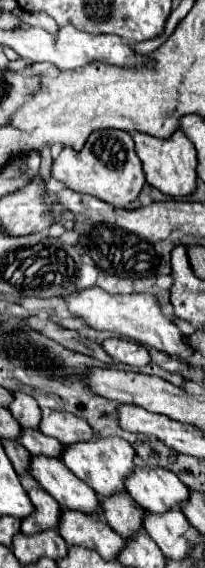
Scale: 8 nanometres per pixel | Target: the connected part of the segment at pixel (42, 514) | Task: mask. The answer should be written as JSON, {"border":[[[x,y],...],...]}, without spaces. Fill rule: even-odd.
{"border":[[[40,487],[30,489],[28,495],[32,497],[36,511],[30,517],[22,519],[22,533],[34,535],[34,533],[40,533],[40,531],[56,529],[58,523],[60,523],[60,513],[62,513],[60,503],[56,503],[56,499],[52,499],[52,495],[48,495]]]}

